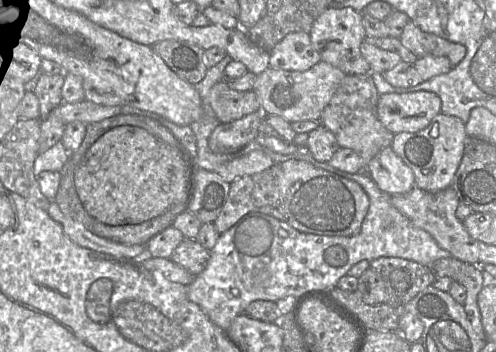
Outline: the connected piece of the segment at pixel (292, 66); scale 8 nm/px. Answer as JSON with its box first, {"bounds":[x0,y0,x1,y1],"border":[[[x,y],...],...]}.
{"bounds":[269,32,321,71],"border":[[[293,32],[286,35],[270,52],[269,68],[306,71],[320,61],[321,56],[314,49],[310,35]]]}

